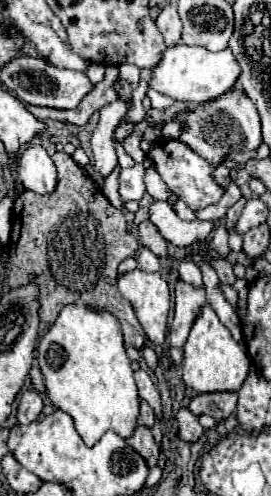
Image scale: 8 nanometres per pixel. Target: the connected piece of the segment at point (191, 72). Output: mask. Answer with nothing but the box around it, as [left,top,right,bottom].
[148,43,240,103]

